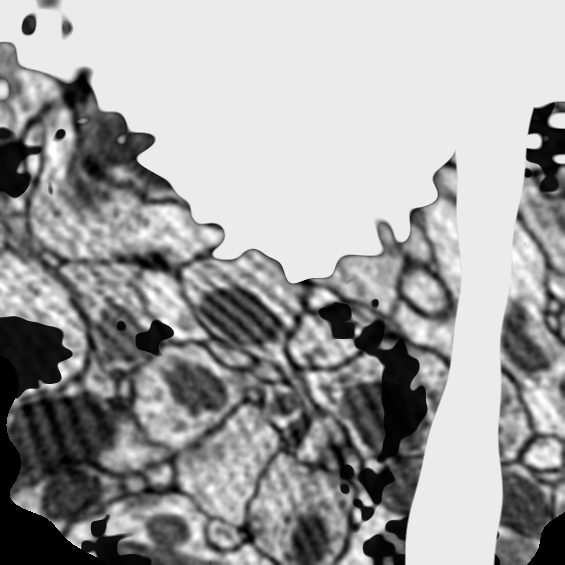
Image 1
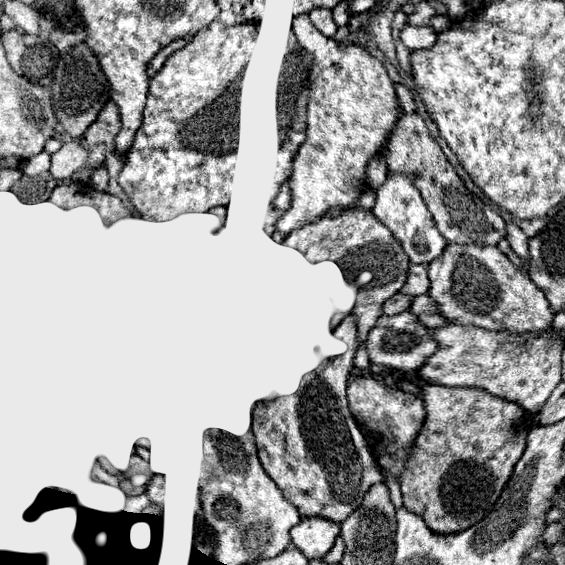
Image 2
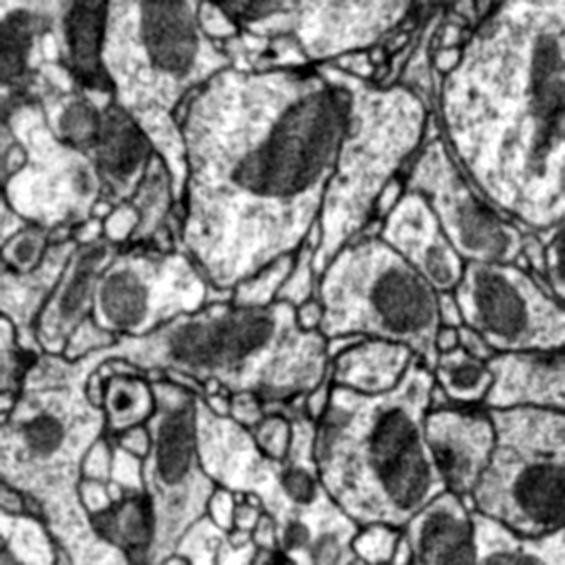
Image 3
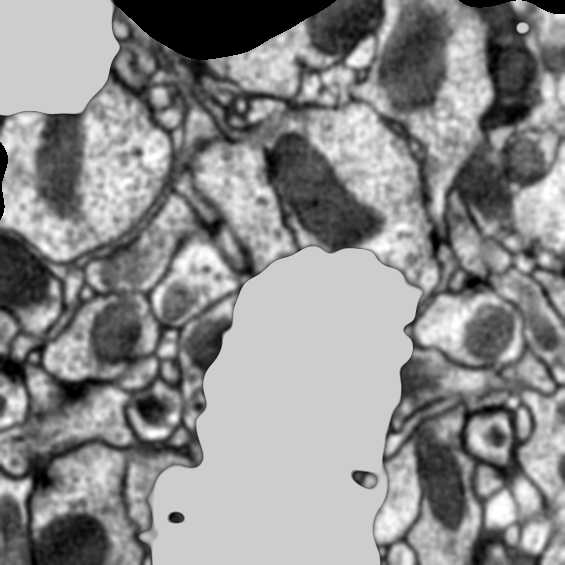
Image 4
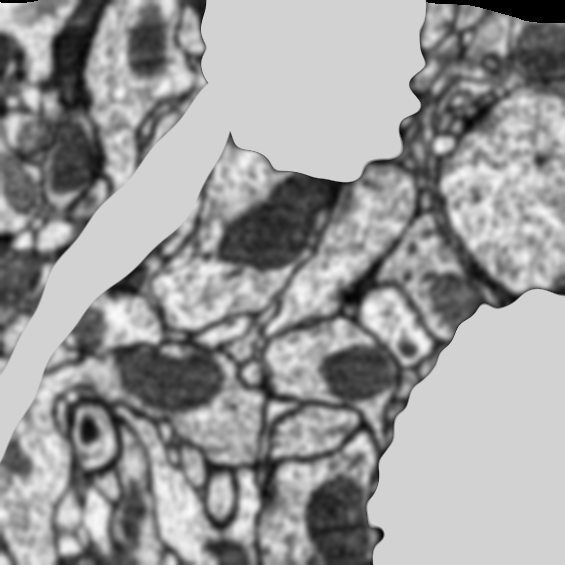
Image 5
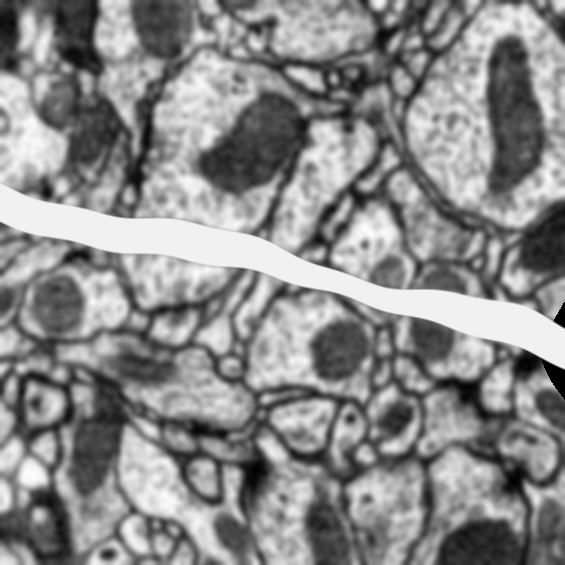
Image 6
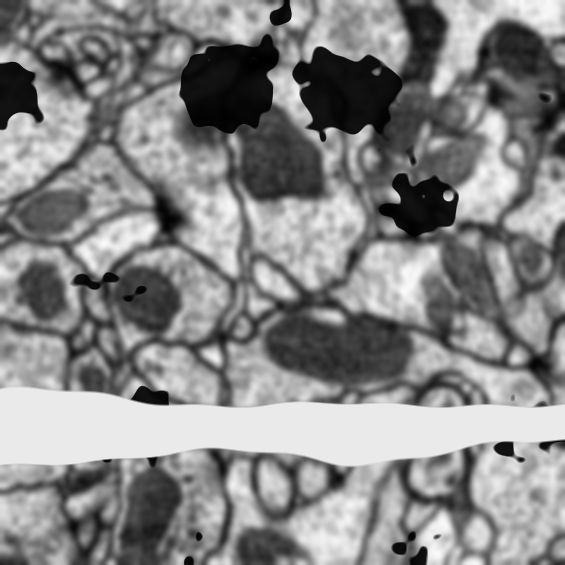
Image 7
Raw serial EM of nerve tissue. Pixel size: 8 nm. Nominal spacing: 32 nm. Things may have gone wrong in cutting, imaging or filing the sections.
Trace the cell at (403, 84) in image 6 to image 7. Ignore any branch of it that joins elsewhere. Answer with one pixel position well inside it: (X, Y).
(94, 89)

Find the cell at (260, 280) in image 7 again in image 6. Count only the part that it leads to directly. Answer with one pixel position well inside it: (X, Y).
(176, 329)

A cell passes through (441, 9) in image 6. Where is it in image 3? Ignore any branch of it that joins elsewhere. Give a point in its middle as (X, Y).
(465, 5)

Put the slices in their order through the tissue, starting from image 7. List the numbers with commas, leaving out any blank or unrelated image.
7, 1, 5, 2, 3, 4, 6

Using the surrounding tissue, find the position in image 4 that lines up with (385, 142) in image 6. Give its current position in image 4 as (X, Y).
(192, 170)

